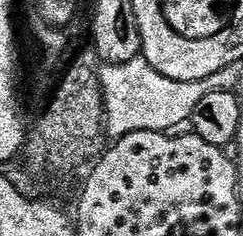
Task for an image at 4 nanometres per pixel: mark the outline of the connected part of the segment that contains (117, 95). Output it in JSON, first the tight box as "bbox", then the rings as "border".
{"bbox":[99,56,214,139],"border":[[[144,56],[118,65],[102,64],[99,72],[105,100],[105,133],[113,139],[139,131],[164,133],[175,123],[192,122],[195,106],[211,95],[209,85],[214,81],[211,77],[202,81],[167,79],[167,75],[159,75],[155,67],[148,65]]]}

